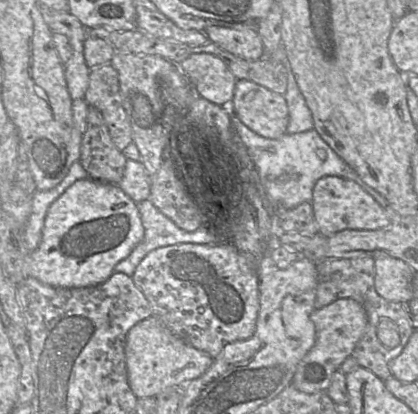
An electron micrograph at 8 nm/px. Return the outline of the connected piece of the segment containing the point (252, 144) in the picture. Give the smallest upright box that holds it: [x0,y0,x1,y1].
[231,63,388,209]

